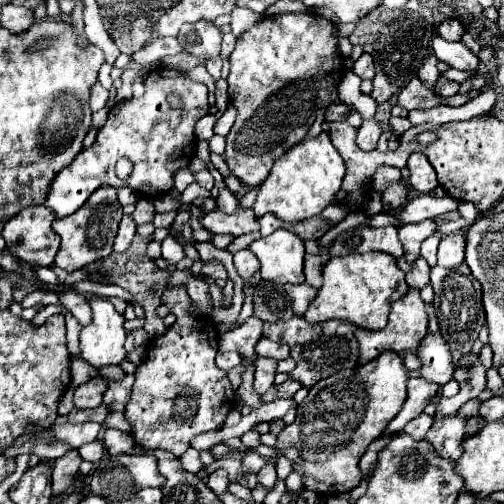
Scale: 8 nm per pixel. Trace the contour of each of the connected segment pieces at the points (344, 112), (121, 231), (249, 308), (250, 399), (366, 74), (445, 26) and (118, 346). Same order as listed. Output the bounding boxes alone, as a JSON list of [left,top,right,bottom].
[[326,102,350,122],[114,214,136,254],[236,284,254,324],[238,358,262,408],[352,54,374,80],[436,18,464,42],[80,296,126,368]]

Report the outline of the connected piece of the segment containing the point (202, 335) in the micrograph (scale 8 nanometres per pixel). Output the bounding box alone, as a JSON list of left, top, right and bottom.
[126,286,236,456]

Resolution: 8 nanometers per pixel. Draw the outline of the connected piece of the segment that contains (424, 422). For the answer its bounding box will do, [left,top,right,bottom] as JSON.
[404,414,434,440]

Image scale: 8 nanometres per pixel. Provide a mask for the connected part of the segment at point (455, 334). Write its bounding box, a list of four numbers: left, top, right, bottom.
[430,264,484,354]

